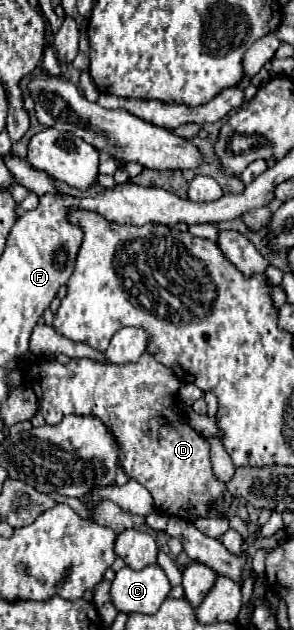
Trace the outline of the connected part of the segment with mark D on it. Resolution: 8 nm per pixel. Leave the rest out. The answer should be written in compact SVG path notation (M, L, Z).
M145 352L137 362L133 364L111 364L111 362L95 362L91 358L71 358L69 364L59 364L55 360L43 360L31 366L25 374L25 384L37 394L41 412L45 416L47 424L59 424L63 416L77 414L77 416L99 416L107 418L107 428L113 434L117 442L119 462L125 470L125 474L139 484L143 484L153 500L155 508L167 516L179 516L183 520L193 522L199 516L217 516L215 510L211 510L211 504L223 496L225 506L229 508L233 496L227 492L225 484L219 482L211 470L211 458L209 458L209 444L201 434L197 434L183 418L183 412L179 408L179 378L157 362L149 352Z

